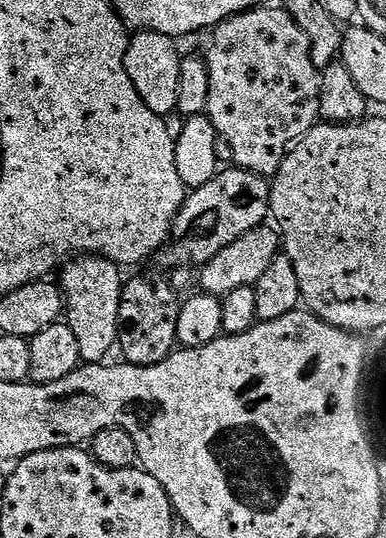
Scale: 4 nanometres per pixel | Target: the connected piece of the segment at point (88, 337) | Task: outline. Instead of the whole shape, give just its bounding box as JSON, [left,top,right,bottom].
[59,255,122,364]

